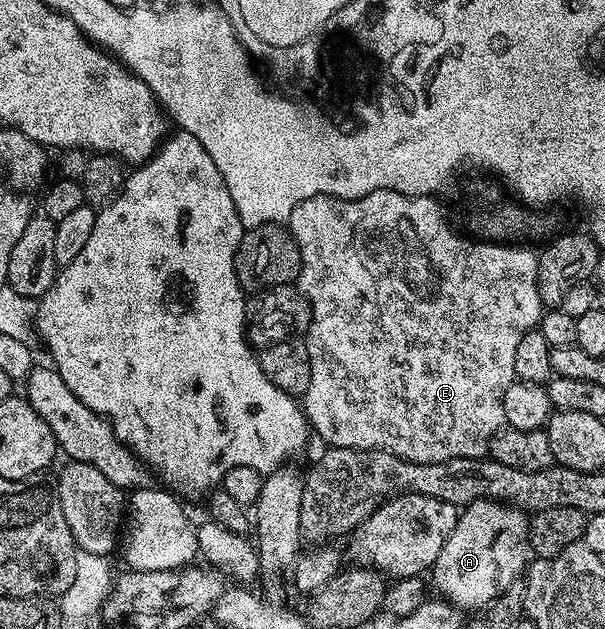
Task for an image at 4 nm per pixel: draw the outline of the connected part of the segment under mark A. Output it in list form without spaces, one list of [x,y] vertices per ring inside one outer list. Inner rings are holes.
[[[488,498],[464,505],[460,509],[455,530],[451,530],[447,542],[443,542],[443,550],[439,550],[439,558],[431,569],[433,584],[438,592],[436,595],[458,610],[480,610],[486,604],[490,604],[496,596],[503,594],[526,571],[527,561],[531,556],[529,521],[530,517],[522,509]]]

